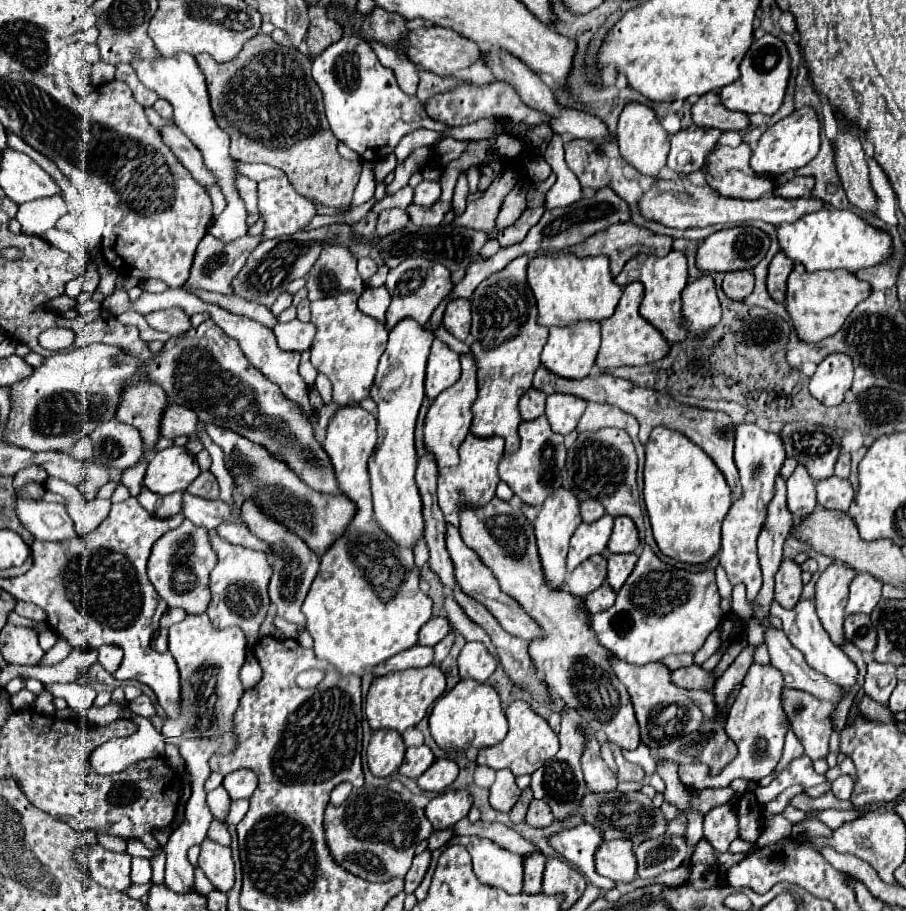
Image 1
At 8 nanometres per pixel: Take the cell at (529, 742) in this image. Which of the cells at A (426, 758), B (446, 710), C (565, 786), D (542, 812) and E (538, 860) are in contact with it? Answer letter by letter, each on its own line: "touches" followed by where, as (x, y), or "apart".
A: apart
B: touches (505, 734)
C: touches (551, 758)
D: apart
E: apart

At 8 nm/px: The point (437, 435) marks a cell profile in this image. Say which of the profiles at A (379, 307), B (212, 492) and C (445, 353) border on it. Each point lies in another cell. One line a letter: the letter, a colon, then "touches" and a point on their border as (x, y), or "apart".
A: apart
B: apart
C: touches (455, 382)

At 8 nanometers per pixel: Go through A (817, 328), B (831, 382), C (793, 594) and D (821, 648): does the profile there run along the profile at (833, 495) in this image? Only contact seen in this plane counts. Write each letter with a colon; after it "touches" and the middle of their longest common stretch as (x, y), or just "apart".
A: apart
B: apart
C: apart
D: apart

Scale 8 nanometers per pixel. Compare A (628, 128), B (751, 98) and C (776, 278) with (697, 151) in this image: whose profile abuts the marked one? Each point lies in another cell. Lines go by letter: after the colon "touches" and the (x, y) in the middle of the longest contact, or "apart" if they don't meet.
A: touches (668, 150)
B: apart
C: apart

